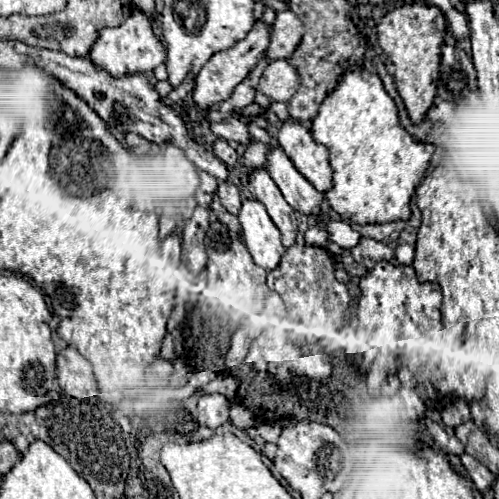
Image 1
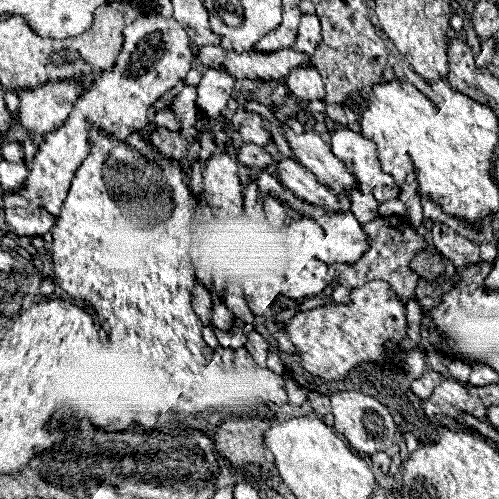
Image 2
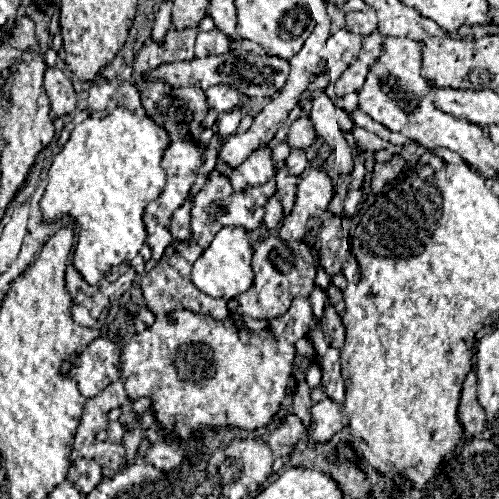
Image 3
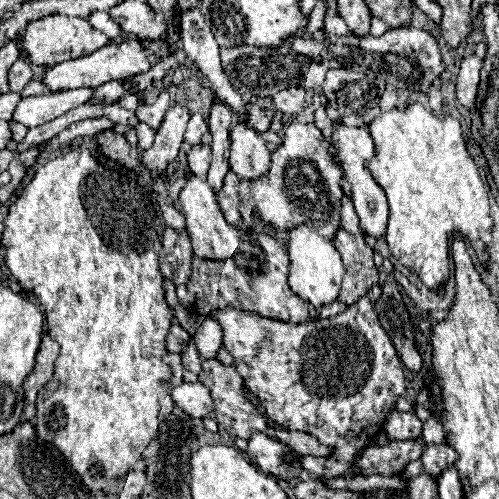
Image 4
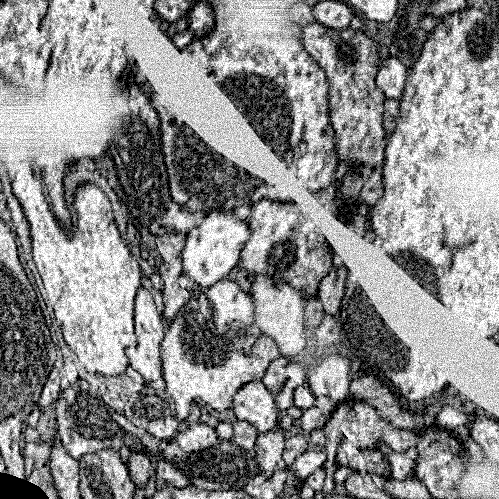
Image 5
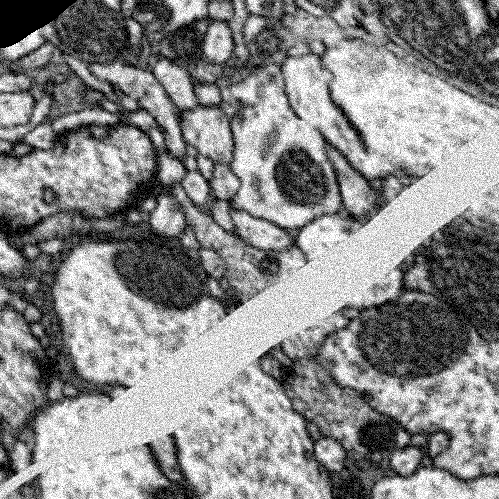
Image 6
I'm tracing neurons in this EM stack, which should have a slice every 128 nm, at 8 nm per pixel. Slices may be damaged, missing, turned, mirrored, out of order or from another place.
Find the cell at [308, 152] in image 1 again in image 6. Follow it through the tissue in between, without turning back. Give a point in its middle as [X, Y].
[306, 84]

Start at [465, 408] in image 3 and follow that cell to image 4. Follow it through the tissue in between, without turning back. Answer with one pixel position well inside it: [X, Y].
[47, 355]

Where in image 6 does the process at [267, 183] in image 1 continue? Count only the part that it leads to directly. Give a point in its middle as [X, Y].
[213, 134]

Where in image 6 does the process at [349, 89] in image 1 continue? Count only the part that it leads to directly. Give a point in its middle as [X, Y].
[421, 123]

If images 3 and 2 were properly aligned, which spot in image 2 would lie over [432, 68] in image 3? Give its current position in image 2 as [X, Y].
[100, 39]

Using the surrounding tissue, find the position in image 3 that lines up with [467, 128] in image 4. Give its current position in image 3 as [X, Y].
[64, 136]

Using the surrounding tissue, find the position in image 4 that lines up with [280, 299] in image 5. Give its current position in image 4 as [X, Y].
[222, 248]

